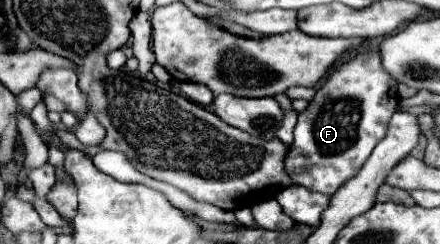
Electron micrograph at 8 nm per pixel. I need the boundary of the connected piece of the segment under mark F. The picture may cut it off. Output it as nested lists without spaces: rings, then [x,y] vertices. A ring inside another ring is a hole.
[[[359,53],[351,61],[335,65],[315,99],[299,113],[295,141],[285,157],[285,171],[291,183],[303,185],[309,191],[335,193],[357,175],[375,145],[385,137],[397,105],[397,83],[383,71],[377,53]]]

